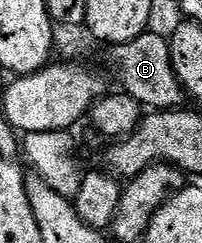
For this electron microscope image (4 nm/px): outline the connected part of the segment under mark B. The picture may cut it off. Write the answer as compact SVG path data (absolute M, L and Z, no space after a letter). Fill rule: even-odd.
M149 29L129 43L117 43L111 48L108 59L120 78L123 90L137 99L141 108L152 111L175 111L185 106L186 92L174 73L172 58L168 52L168 39L155 35Z

